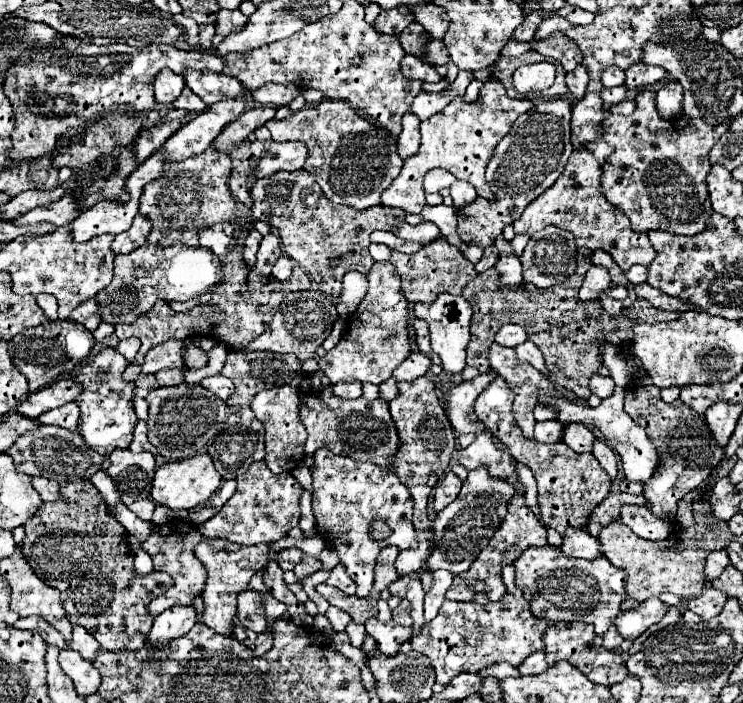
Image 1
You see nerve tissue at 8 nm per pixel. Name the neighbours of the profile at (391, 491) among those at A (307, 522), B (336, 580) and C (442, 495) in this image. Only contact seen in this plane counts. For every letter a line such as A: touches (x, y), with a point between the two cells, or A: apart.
A: touches (313, 514)
B: touches (349, 576)
C: apart

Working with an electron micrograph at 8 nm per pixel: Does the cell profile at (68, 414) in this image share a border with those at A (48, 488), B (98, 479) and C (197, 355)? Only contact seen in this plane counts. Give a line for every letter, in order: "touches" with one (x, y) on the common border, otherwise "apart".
A: apart
B: apart
C: apart

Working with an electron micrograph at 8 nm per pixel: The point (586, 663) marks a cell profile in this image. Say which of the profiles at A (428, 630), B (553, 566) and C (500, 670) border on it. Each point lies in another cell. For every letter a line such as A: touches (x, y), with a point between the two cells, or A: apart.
A: touches (543, 634)
B: touches (579, 621)
C: apart

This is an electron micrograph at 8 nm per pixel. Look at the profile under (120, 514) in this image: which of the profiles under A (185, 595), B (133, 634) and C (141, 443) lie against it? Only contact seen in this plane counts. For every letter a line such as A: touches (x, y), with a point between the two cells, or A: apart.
A: touches (148, 533)
B: touches (119, 522)
C: apart

